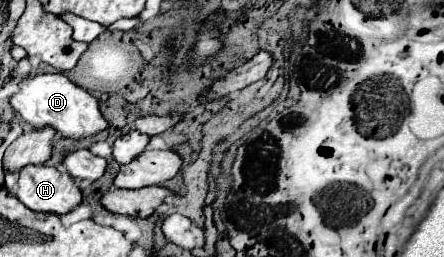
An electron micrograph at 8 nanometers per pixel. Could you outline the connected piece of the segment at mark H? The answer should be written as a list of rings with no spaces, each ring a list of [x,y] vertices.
[[[26,165],[18,173],[18,195],[30,211],[68,213],[80,205],[82,191],[66,171],[50,165]]]

